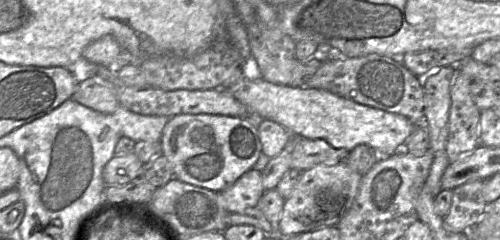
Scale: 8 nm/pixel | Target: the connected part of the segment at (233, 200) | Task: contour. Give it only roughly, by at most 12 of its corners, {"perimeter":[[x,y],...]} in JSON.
{"perimeter":[[250,169],[220,192],[228,213],[256,207],[261,171]]}

